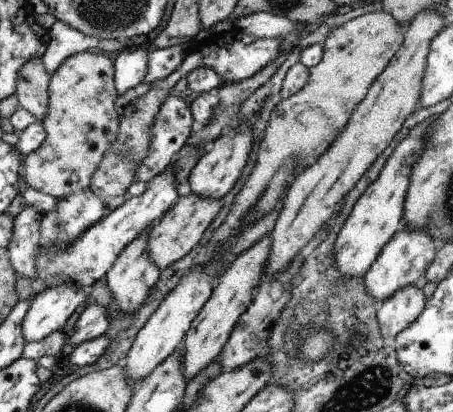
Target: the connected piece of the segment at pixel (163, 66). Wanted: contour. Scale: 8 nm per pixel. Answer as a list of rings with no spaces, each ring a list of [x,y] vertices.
[[[186,44],[162,48],[148,52],[146,75],[142,83],[154,83],[166,75],[170,75],[184,59]]]

